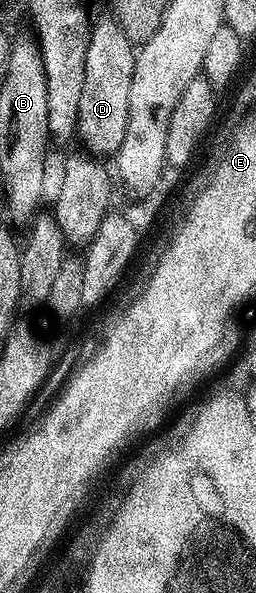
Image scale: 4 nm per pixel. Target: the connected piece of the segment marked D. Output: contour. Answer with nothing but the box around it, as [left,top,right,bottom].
[76,22,134,155]

